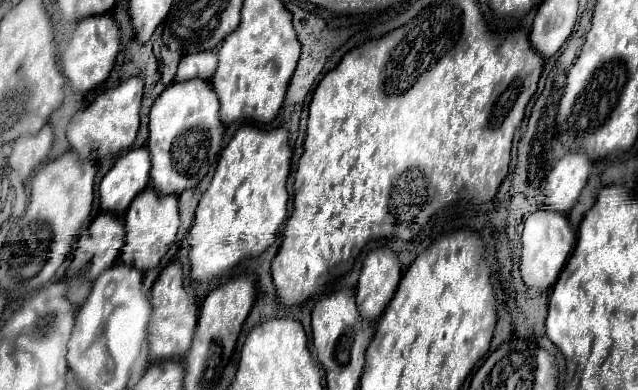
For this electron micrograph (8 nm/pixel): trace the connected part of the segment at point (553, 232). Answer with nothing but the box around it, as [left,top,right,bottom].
[521,210,575,294]

